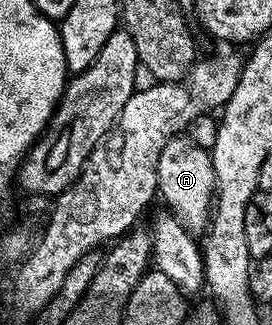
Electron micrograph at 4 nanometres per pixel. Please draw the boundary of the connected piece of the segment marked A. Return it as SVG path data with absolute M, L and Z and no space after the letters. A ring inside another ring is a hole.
M177 134L166 142L158 158L159 199L169 204L170 212L179 220L187 232L200 234L207 229L210 213L216 195L216 179L209 149L198 145L184 134Z

